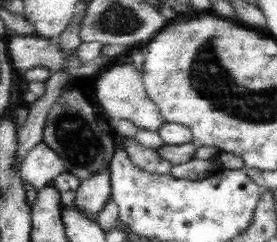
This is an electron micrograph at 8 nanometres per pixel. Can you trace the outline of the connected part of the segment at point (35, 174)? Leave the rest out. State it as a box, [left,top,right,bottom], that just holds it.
[19,141,63,189]

